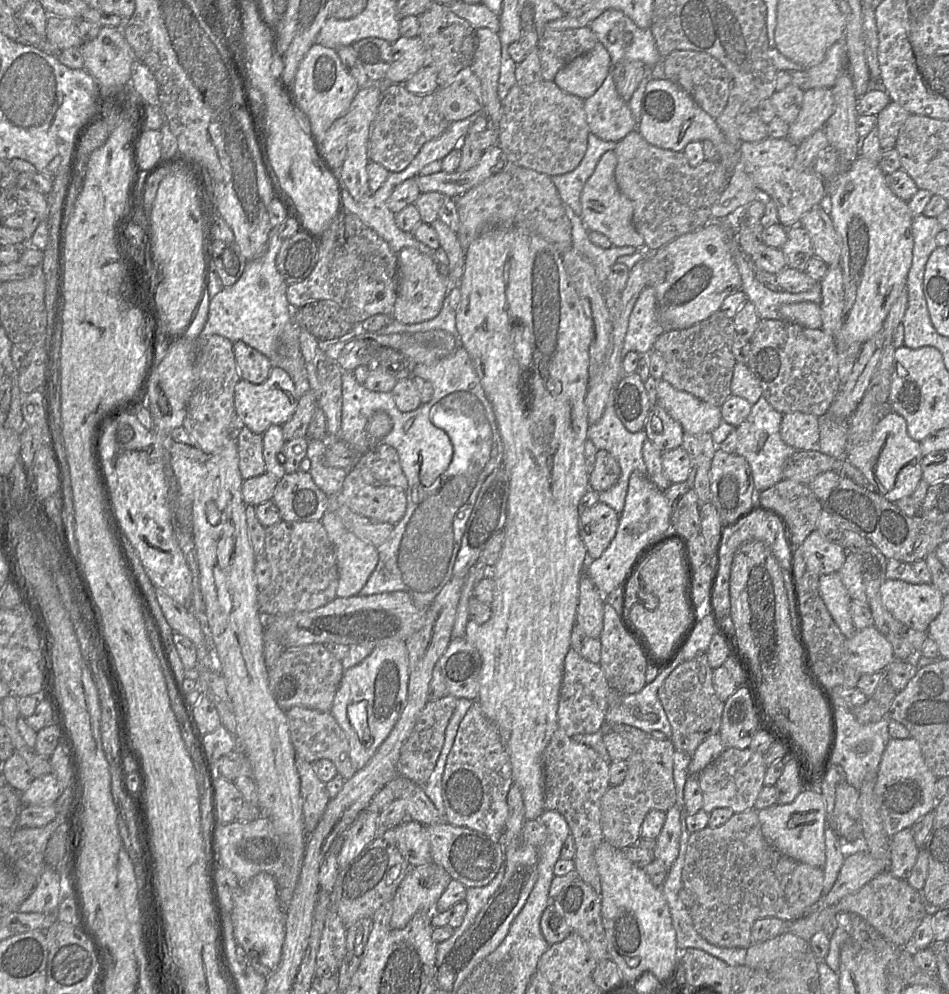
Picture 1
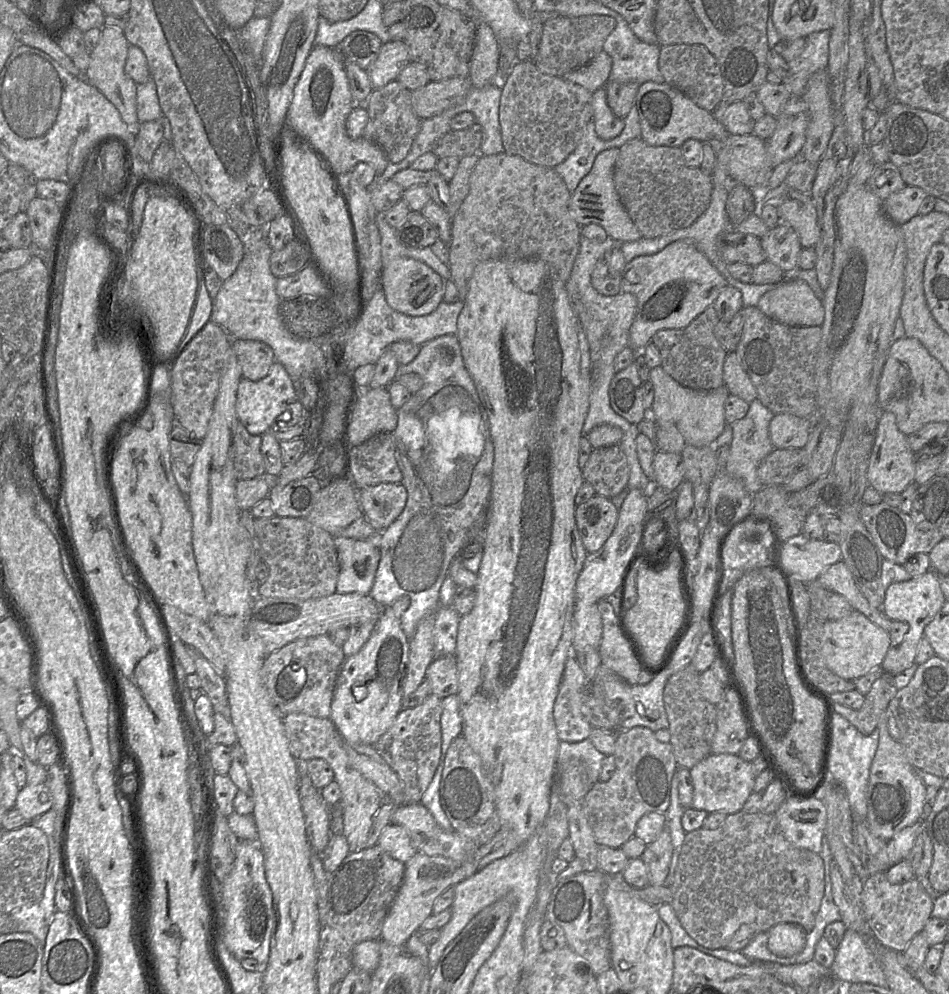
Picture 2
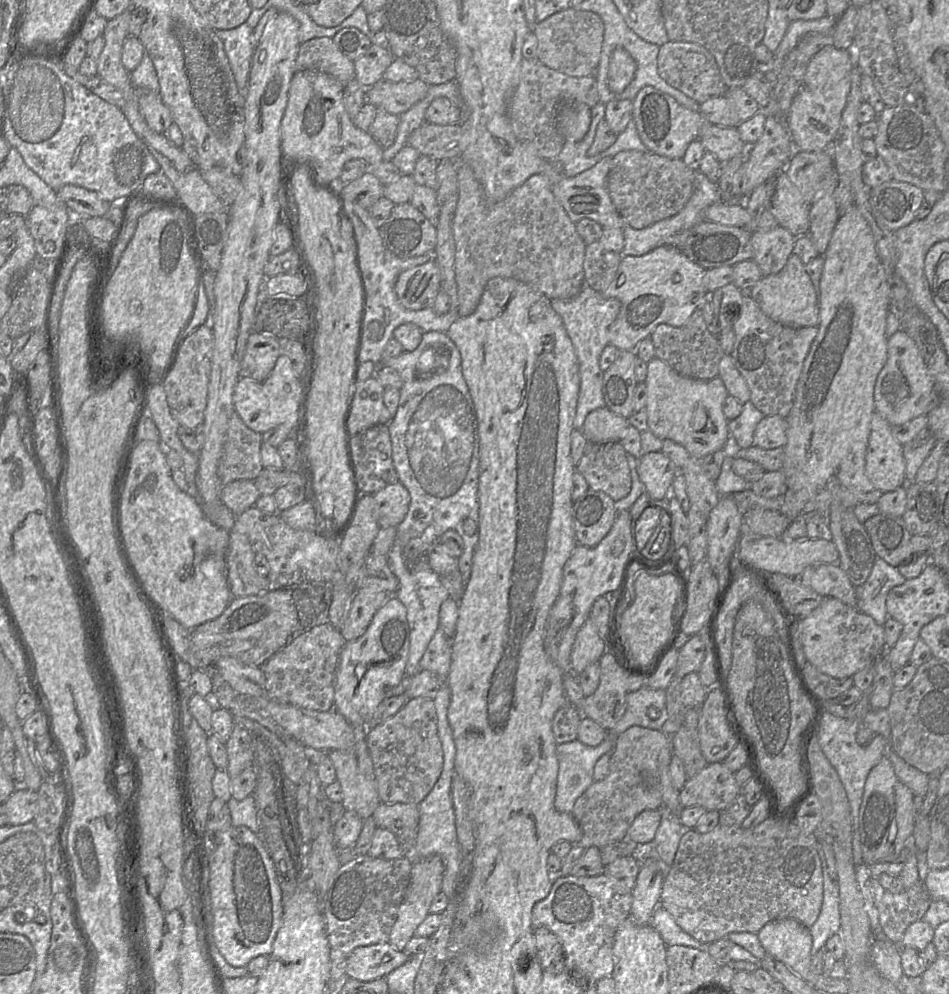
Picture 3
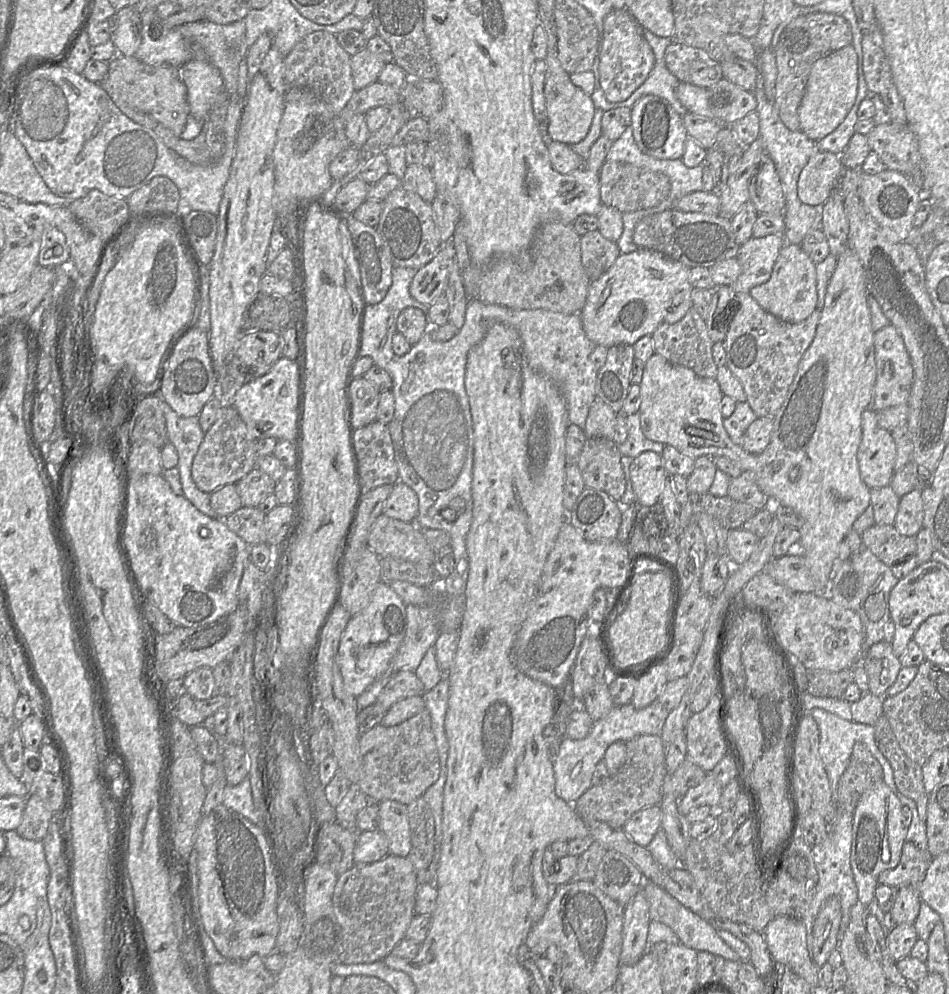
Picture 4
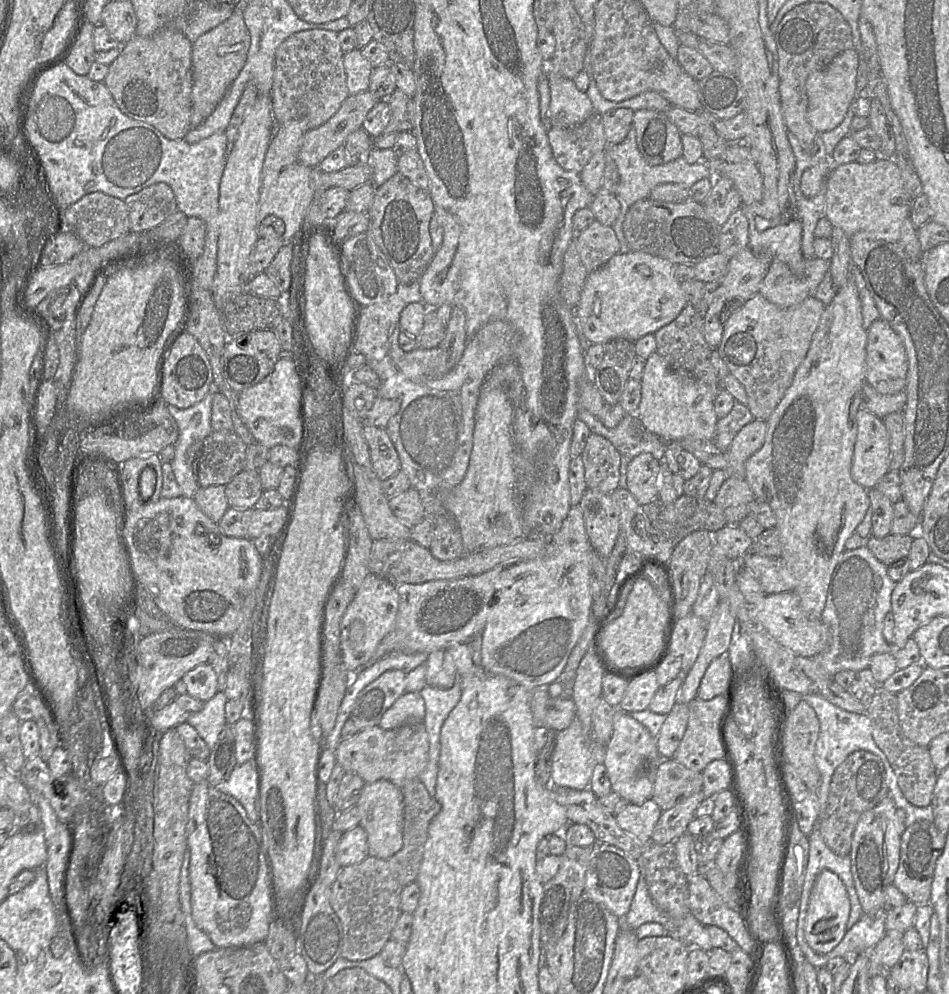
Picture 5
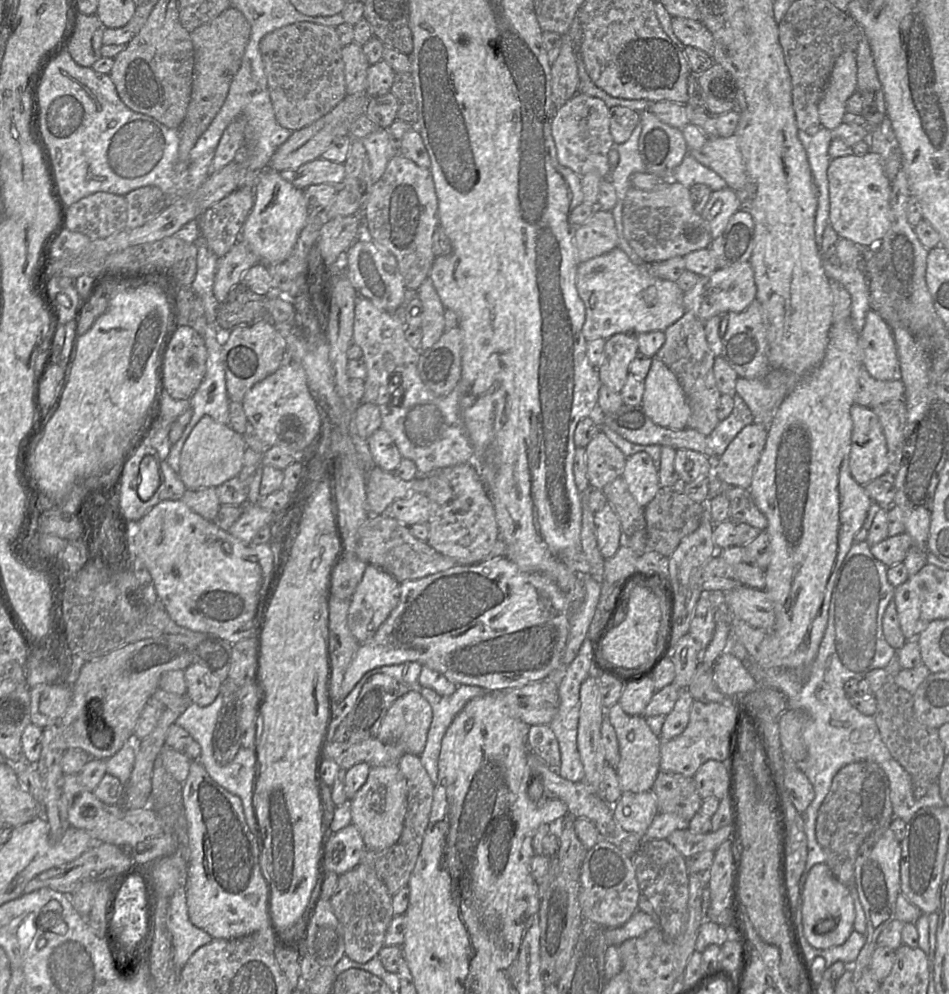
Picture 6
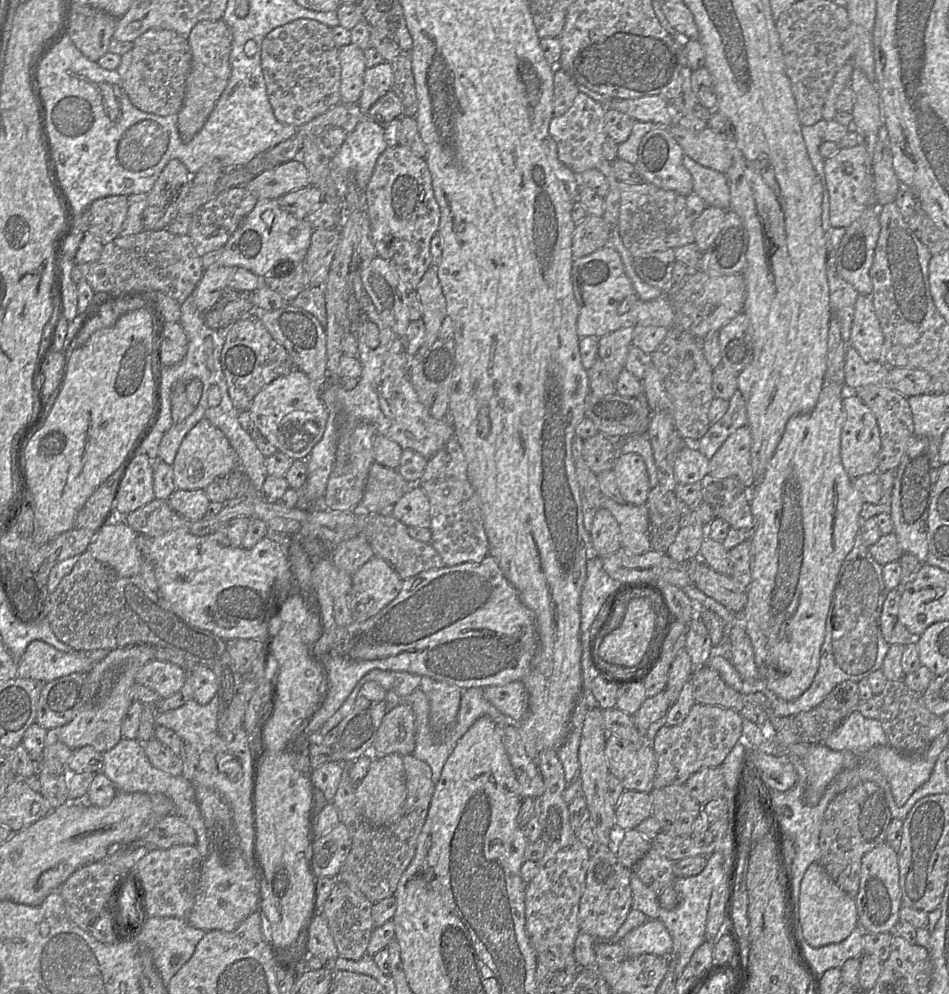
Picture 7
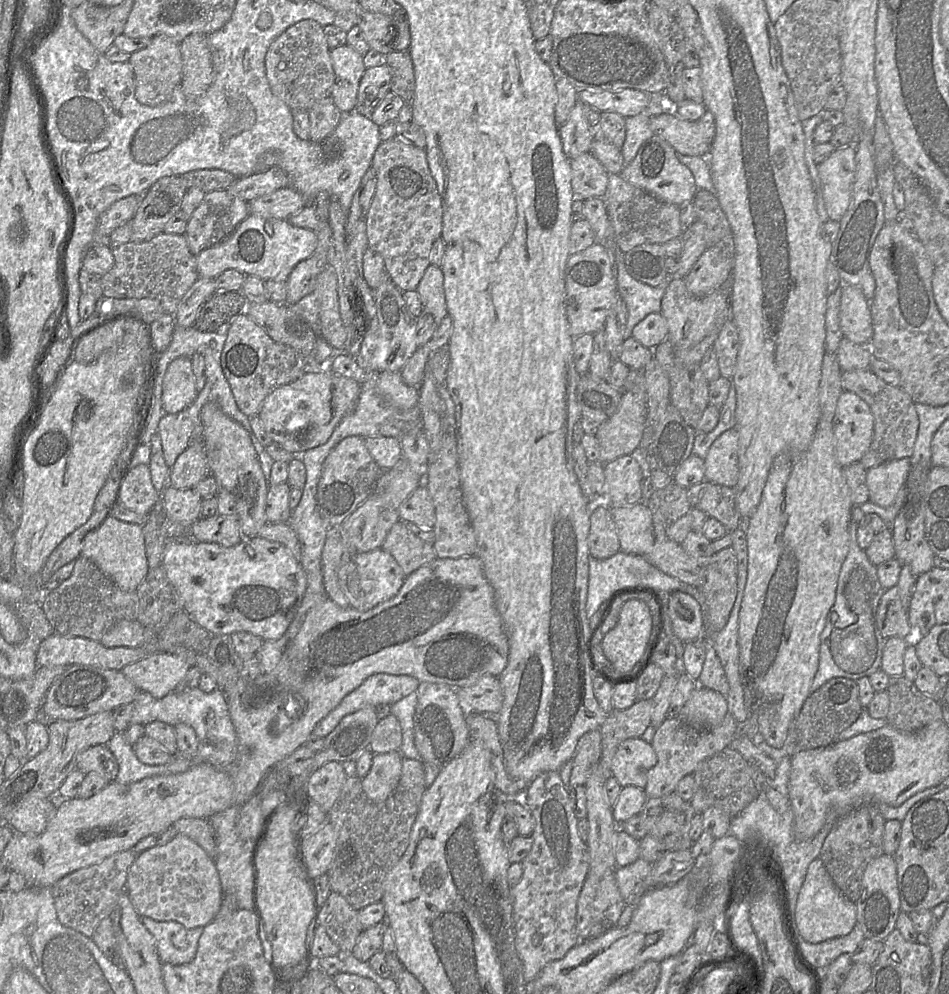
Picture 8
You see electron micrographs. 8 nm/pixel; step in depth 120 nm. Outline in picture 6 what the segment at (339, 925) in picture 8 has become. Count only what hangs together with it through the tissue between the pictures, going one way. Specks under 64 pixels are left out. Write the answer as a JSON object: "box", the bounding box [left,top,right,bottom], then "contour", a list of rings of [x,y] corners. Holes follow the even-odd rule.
{"box":[330,863,394,963],"contour":[[[360,863],[339,875],[330,904],[343,930],[345,955],[358,963],[366,963],[378,955],[384,946],[385,933],[394,914],[392,895],[374,869]]]}

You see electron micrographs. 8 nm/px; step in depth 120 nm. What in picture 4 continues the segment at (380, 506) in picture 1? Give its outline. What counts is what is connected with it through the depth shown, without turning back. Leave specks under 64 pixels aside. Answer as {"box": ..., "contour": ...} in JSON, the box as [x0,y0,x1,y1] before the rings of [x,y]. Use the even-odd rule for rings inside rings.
{"box":[382,481,418,523],"contour":[[[397,481],[384,502],[382,514],[407,523],[414,523],[418,513],[416,493],[406,484]]]}

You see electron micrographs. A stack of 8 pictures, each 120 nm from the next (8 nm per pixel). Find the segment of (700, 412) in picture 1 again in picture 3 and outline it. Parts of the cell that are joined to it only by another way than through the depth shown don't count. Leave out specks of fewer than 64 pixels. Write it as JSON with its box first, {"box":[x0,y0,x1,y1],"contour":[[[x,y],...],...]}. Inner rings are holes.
{"box":[645,357,728,457],"contour":[[[654,357],[647,363],[647,400],[645,410],[650,430],[661,439],[671,439],[684,446],[691,456],[704,457],[721,450],[728,437],[728,419],[723,412],[724,400],[728,396],[723,380],[716,376],[712,379],[695,379],[679,374],[664,360]]]}

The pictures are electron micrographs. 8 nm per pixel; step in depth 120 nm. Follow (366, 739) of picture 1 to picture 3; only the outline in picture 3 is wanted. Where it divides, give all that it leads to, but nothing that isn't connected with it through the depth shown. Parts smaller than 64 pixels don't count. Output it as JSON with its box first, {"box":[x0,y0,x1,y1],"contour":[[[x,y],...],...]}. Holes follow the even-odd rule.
{"box":[334,596,410,729],"contour":[[[388,596],[385,603],[374,614],[365,633],[354,640],[344,643],[340,651],[339,662],[336,669],[335,686],[334,686],[334,709],[336,712],[341,714],[349,723],[365,724],[368,729],[368,725],[372,723],[372,717],[378,705],[386,698],[386,692],[392,687],[398,685],[402,681],[402,679],[405,677],[405,667],[406,667],[406,663],[408,659],[409,645],[410,645],[410,642],[409,642],[410,632],[409,632],[408,623],[407,623],[406,612],[407,612],[406,608],[400,600],[398,600],[395,596]]]}

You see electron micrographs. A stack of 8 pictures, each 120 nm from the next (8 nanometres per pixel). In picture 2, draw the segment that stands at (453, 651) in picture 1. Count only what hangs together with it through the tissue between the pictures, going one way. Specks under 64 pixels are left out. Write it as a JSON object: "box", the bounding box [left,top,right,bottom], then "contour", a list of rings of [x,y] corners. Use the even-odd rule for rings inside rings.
{"box":[425,654,459,698],"contour":[[[455,654],[435,657],[426,670],[425,680],[429,682],[431,693],[440,698],[457,695],[459,680]]]}

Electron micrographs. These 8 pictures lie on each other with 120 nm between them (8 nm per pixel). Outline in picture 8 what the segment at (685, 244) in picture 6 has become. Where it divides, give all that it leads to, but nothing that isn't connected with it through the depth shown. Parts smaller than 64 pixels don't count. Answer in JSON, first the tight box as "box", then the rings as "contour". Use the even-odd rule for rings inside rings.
{"box":[602,174,684,253],"contour":[[[619,174],[608,175],[608,185],[602,199],[614,239],[623,253],[645,243],[662,245],[671,239],[680,238],[684,232],[680,224],[680,207],[628,183]]]}

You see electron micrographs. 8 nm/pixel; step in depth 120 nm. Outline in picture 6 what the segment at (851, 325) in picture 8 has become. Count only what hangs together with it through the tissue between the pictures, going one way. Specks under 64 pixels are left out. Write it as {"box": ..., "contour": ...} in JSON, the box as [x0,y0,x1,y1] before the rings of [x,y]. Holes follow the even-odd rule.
{"box":[859,309,900,381],"contour":[[[873,309],[867,312],[864,327],[859,332],[859,338],[862,349],[863,367],[870,376],[881,381],[900,379],[900,364],[895,340],[889,327]]]}

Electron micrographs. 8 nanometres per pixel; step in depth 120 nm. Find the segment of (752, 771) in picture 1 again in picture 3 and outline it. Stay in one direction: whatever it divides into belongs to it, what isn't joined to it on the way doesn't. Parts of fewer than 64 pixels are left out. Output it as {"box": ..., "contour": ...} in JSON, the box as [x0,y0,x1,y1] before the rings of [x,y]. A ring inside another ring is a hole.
{"box":[679,762,741,811],"contour":[[[722,762],[708,763],[695,776],[687,779],[685,785],[679,791],[679,800],[682,807],[701,806],[707,811],[723,810],[741,793],[741,787],[737,784],[734,773]]]}

